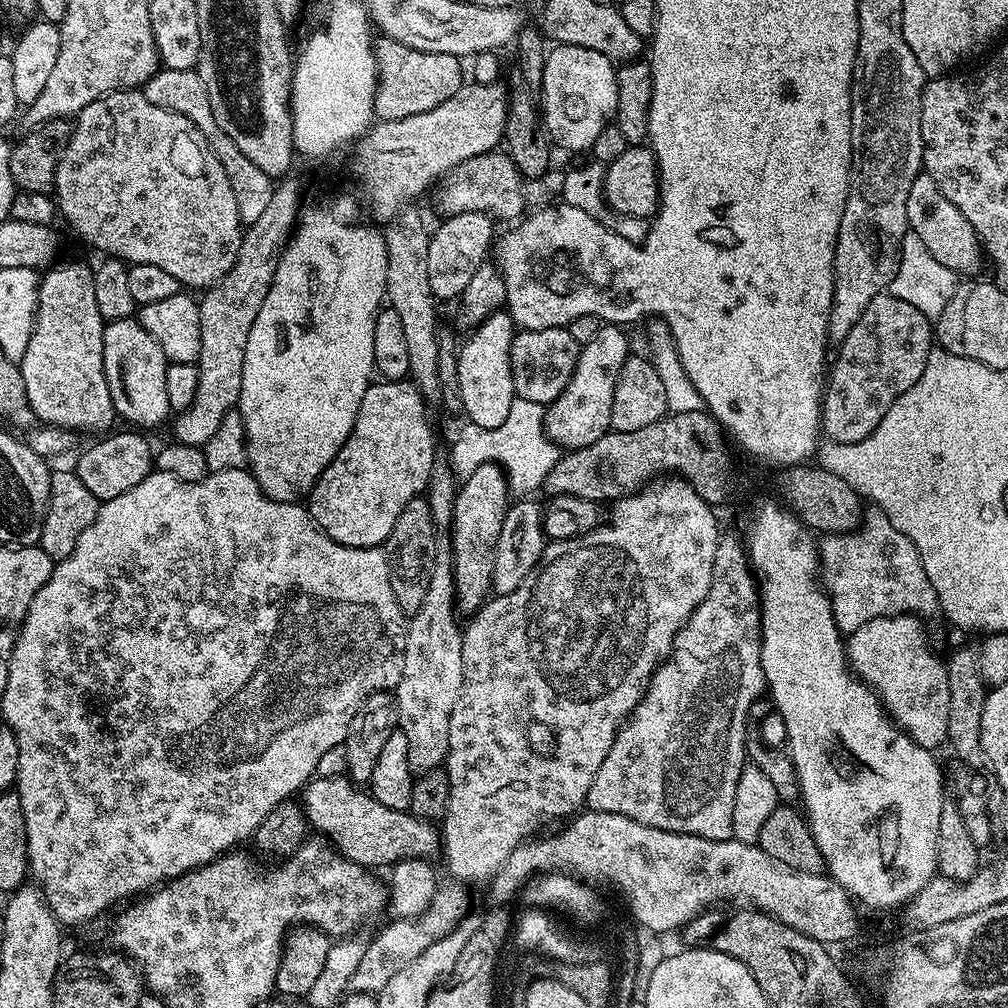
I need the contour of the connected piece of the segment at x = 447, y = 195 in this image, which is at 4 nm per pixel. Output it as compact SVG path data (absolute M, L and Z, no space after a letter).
M493 150L462 162L439 181L435 192L436 204L444 211L445 217L467 212L486 212L497 221L512 219L515 221L523 217L526 212L524 180L512 159L508 157L507 151L504 150Z

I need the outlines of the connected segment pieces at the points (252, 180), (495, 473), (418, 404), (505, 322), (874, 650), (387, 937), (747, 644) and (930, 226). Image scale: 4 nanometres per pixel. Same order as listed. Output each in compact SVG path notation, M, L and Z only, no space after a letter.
M161 67L160 71L155 72L142 86L142 91L145 98L154 102L154 106L162 106L162 110L174 110L190 118L190 122L194 122L194 126L202 130L218 162L222 162L222 170L226 170L226 178L230 178L234 198L238 198L238 214L241 224L247 226L258 222L259 216L265 212L266 205L270 203L274 187L273 177L268 176L266 170L258 170L258 166L254 166L254 162L250 162L250 158L246 158L246 154L238 150L234 138L230 138L230 134L226 134L226 130L222 130L218 122L214 122L214 110L210 110L210 98L206 94L206 86L202 82L199 71L170 70Z
M483 464L474 474L463 477L456 489L454 514L450 525L452 569L456 606L461 613L477 612L489 599L494 574L494 554L498 546L498 534L502 534L502 522L510 507L508 478L498 464Z
M385 380L368 385L366 394L362 394L362 406L358 406L358 418L334 462L318 478L306 497L306 507L316 520L325 536L334 538L336 544L345 544L351 548L380 548L384 539L394 530L394 521L406 502L415 496L424 496L433 468L437 467L436 440L432 437L432 428L428 425L429 405L416 385L403 380Z
M497 310L471 329L472 337L459 345L457 370L462 390L463 415L483 428L502 426L510 415L510 406L518 399L510 374L510 342L514 325L507 311Z
M910 615L902 616L879 616L870 622L866 622L862 626L858 626L858 630L850 633L846 640L846 651L848 654L848 666L856 673L859 679L863 680L869 688L875 692L876 697L879 698L881 704L884 706L885 713L889 720L896 725L900 731L906 733L909 738L913 740L918 746L929 750L937 750L936 748L944 748L948 739L948 731L946 730L946 721L950 715L950 682L946 678L946 670L948 669L947 663L943 659L939 660L938 657L932 653L932 648L928 645L928 636L924 633L925 625L921 623L917 617Z
M447 883L437 887L434 898L425 912L420 913L419 916L389 919L389 924L376 937L368 940L366 954L362 954L362 962L358 962L358 970L354 970L351 991L380 993L386 982L390 982L390 978L394 978L398 970L410 966L410 962L414 962L414 958L418 958L418 954L422 954L426 946L438 942L445 934L455 930L469 908L464 901L465 889L459 883Z
M721 539L718 550L714 554L712 567L712 585L706 598L690 614L690 618L678 630L672 643L672 651L667 660L657 667L648 683L644 697L620 726L616 733L614 746L610 746L610 754L606 754L606 762L598 766L598 774L594 774L594 786L590 786L586 804L593 812L609 812L610 814L626 814L626 818L634 818L634 822L642 822L646 826L654 826L658 830L670 830L678 834L690 834L698 838L711 840L732 839L732 823L734 822L734 790L738 790L738 778L746 763L746 743L748 711L755 700L763 697L766 692L764 671L760 661L760 594L758 581L750 567L745 545L736 540Z
M921 170L910 185L910 194L906 197L906 218L911 232L922 238L926 250L934 256L935 261L955 274L964 278L972 278L977 275L980 267L985 267L986 257L983 247L970 222L966 222L966 214L938 190L934 178L930 174Z

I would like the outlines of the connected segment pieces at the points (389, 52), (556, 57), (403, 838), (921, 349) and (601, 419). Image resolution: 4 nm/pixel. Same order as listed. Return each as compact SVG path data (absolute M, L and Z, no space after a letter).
M381 35L374 44L376 50L376 97L374 106L376 116L380 120L401 120L410 118L410 114L426 114L426 110L434 110L434 106L442 106L446 98L458 94L460 85L465 83L466 68L461 57L454 54L434 54L426 50L414 50L410 46L402 46L402 42Z
M556 44L553 49L548 52L538 93L545 133L557 149L569 148L572 152L591 149L594 138L602 134L607 124L613 123L616 115L616 68L598 50L586 50L577 44Z
M347 775L343 776L316 776L308 781L302 789L302 807L304 809L304 819L308 822L313 829L316 828L321 837L327 838L334 845L337 852L340 852L348 860L353 860L355 864L361 864L364 868L369 870L377 870L385 864L391 866L397 860L422 860L425 858L432 858L432 855L439 853L442 848L442 836L438 831L437 825L431 820L423 820L421 816L412 815L411 811L399 812L398 810L390 810L390 806L382 806L382 802L378 802L372 796L371 791L365 790L363 787L357 786Z
M881 294L862 310L862 318L854 322L854 330L846 334L846 338L839 341L840 353L836 361L831 361L830 375L826 380L826 387L822 397L822 432L829 440L837 440L839 444L853 444L862 442L886 418L886 410L894 406L894 402L926 370L926 358L932 353L934 347L934 328L930 320L922 314L921 310L915 309L909 302L889 294Z
M605 323L581 347L578 362L574 366L574 374L570 382L566 382L566 390L554 398L552 404L544 410L546 431L561 449L571 450L590 446L590 442L598 442L612 428L612 407L614 406L614 388L618 382L618 374L628 361L628 336L623 327Z

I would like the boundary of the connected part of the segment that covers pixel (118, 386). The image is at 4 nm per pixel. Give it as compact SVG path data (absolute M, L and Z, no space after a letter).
M122 318L105 323L102 362L112 405L116 407L117 417L121 421L129 420L132 423L129 425L148 430L144 428L152 428L169 419L172 407L166 398L166 370L170 362L162 354L162 346L158 346L158 342L146 334L139 319Z

